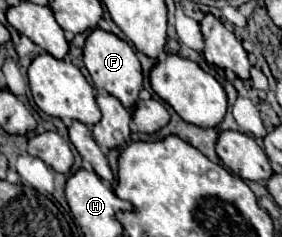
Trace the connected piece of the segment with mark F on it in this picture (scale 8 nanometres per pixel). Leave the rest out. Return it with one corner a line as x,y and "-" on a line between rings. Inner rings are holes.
100,28
92,30
88,40
86,40
86,46
84,46
84,64
86,64
86,68
88,68
98,90
112,94
126,108
136,106
144,76
142,76
142,68
140,68
140,62
138,62
134,50
124,40
120,40
118,36
110,34
110,32
104,32

